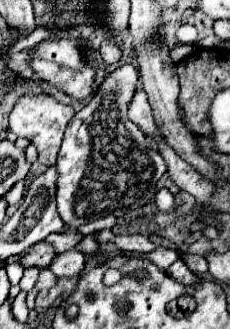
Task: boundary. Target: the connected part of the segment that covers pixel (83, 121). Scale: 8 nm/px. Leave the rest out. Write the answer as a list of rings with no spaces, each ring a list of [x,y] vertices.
[[[125,61],[101,81],[93,99],[79,113],[75,113],[67,125],[57,157],[57,211],[69,225],[69,231],[61,235],[49,235],[45,239],[45,243],[53,245],[55,253],[65,253],[73,249],[77,241],[81,241],[81,235],[77,233],[79,225],[103,219],[107,215],[121,219],[129,211],[151,203],[157,191],[157,181],[167,171],[161,153],[127,117],[137,83],[137,67]]]

